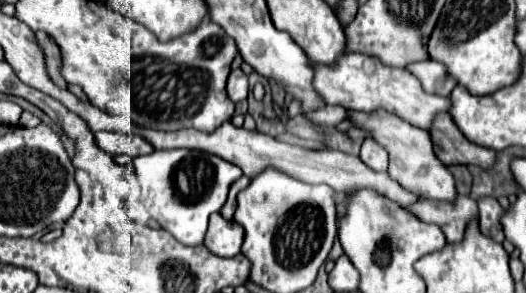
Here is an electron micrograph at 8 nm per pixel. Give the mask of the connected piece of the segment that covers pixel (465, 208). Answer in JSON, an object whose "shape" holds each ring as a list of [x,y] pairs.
{"shape":[[[467,195],[457,197],[457,207],[445,207],[445,203],[429,203],[427,199],[423,199],[423,201],[419,199],[417,203],[409,205],[407,209],[417,213],[417,217],[423,221],[437,223],[441,227],[441,231],[445,233],[447,243],[463,241],[467,225],[479,217],[477,201]]]}

